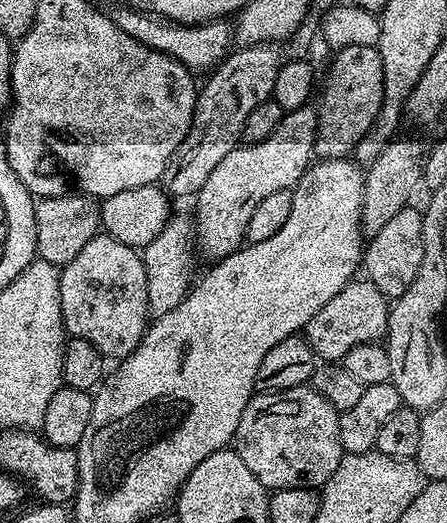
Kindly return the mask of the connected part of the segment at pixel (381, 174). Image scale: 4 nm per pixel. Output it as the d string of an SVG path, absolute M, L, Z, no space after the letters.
M396 137L381 149L381 157L373 161L371 167L366 168L363 177L363 233L370 237L381 233L384 225L393 221L401 209L412 202L411 194L415 186L420 186L423 178L423 164L425 162L425 147L411 139Z

